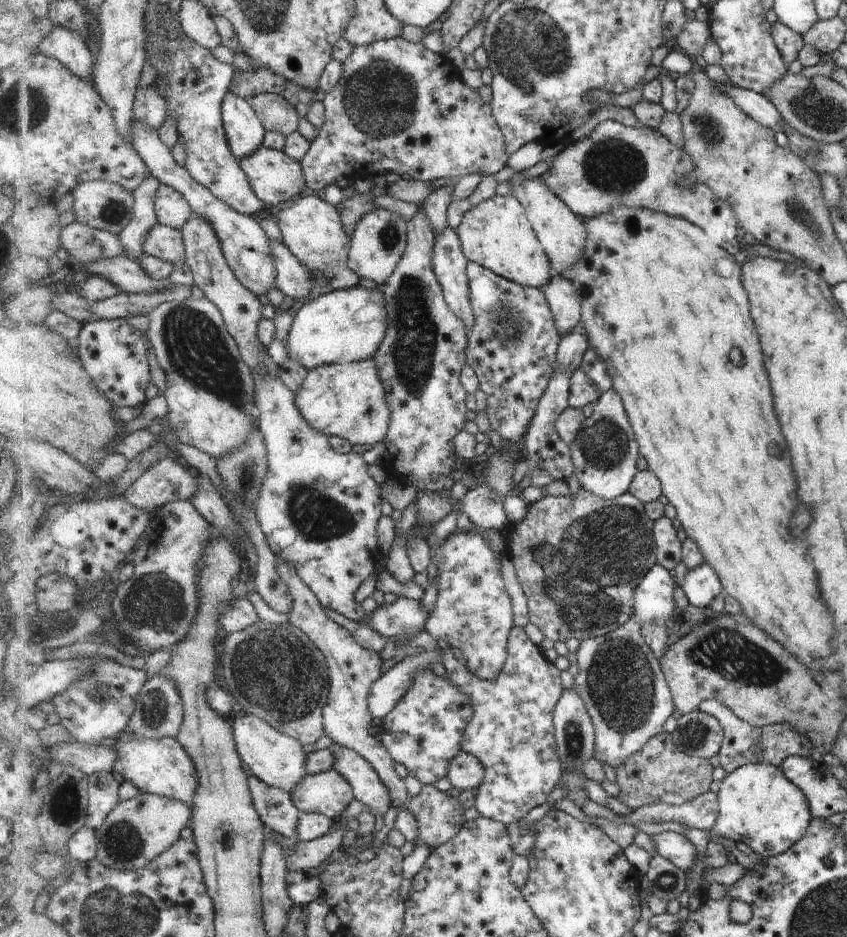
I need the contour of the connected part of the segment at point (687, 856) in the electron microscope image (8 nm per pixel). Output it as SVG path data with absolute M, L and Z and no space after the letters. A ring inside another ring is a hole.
M663 831L651 838L656 843L657 854L673 862L683 872L689 872L695 866L698 857L697 848L687 836L673 831Z

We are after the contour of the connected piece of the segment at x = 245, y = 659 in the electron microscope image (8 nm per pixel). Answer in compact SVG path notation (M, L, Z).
M269 622L255 623L245 630L223 634L220 642L220 663L227 691L235 697L247 715L257 715L277 730L301 741L301 744L315 744L323 734L324 706L331 694L330 670L325 655L315 643L295 625L275 626Z

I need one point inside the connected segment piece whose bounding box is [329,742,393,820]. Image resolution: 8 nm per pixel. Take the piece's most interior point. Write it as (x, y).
(368, 787)

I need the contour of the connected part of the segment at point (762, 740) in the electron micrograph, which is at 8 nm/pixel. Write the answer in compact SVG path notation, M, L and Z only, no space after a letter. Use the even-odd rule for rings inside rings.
M705 701L700 704L699 710L717 717L717 720L724 725L724 742L719 751L718 760L727 773L735 772L749 763L781 766L788 756L802 756L810 759L815 757L815 750L809 739L797 732L797 729L790 724L779 723L778 725L754 727L747 721L741 720L733 709L719 701Z

